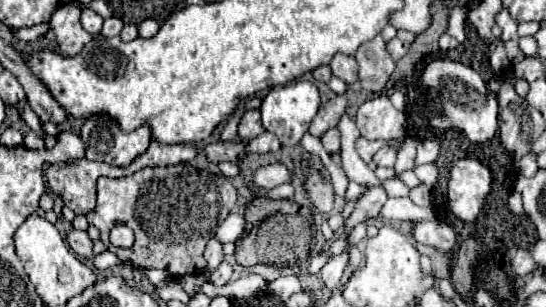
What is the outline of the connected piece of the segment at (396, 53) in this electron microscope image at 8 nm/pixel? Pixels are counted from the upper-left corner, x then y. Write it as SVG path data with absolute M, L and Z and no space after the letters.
M396 37L396 39L392 39L392 41L388 41L386 45L388 45L388 53L392 55L392 59L394 59L394 61L402 59L402 57L408 53L408 49L410 49L410 43L400 41L398 37Z

